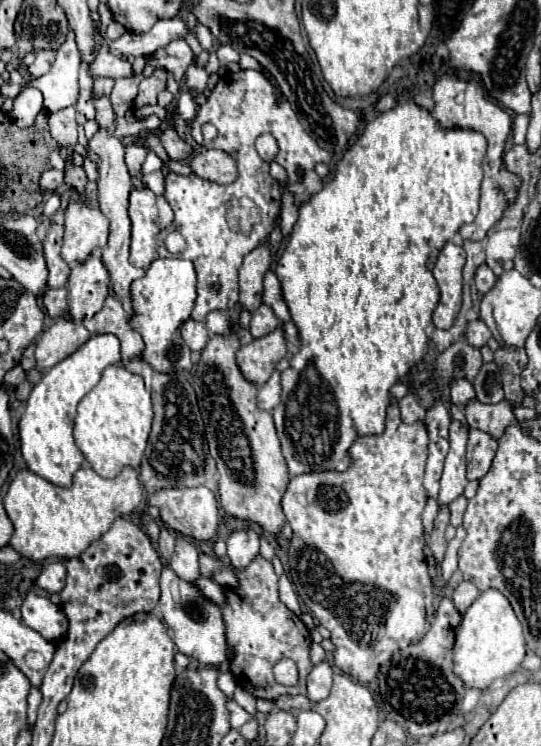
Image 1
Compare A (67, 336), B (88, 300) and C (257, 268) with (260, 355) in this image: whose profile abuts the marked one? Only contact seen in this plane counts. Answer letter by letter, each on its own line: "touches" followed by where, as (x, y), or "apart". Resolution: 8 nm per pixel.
A: apart
B: apart
C: apart

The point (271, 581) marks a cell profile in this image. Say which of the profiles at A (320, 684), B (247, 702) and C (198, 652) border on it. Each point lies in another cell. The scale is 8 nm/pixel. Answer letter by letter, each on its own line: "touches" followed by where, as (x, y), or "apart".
A: touches (306, 679)
B: touches (247, 692)
C: touches (224, 625)

